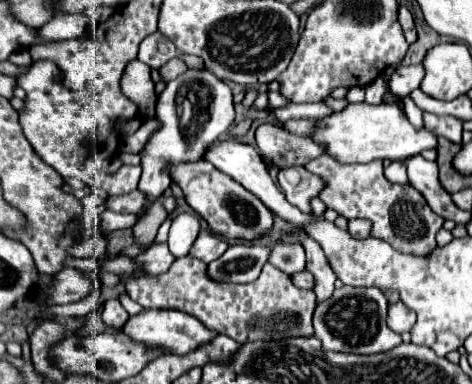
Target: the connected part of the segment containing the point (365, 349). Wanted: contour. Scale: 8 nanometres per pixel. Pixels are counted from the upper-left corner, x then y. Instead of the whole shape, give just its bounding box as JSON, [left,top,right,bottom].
[313,286,401,354]

